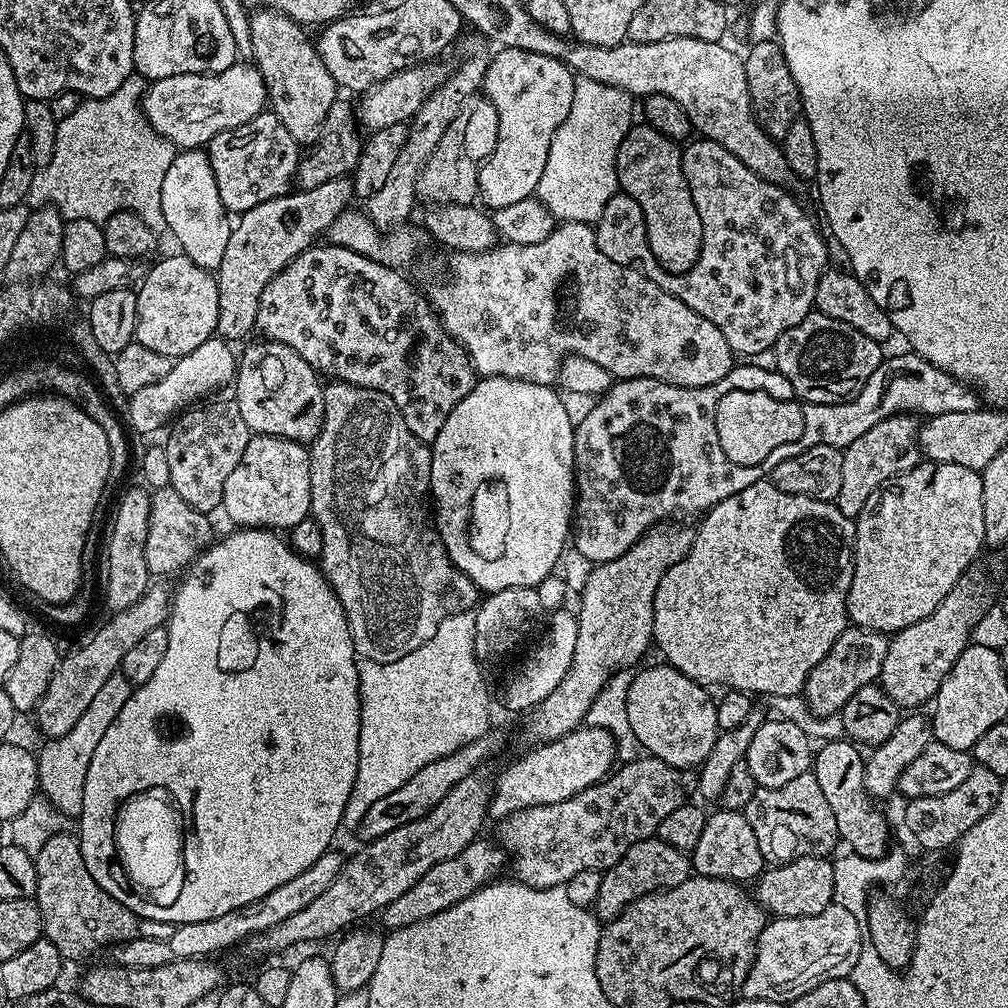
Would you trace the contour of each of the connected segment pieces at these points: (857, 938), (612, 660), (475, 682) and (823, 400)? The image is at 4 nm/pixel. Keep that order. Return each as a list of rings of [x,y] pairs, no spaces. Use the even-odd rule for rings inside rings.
[[[835,903],[822,910],[822,914],[769,919],[756,943],[754,962],[746,974],[743,999],[769,1000],[786,1006],[822,982],[848,978],[865,948],[861,921]]]
[[[656,525],[647,531],[642,538],[626,553],[608,563],[593,565],[591,574],[586,580],[586,586],[579,595],[578,607],[578,646],[574,646],[574,658],[566,678],[558,682],[558,690],[550,694],[538,707],[531,709],[527,717],[528,728],[537,736],[537,741],[547,742],[557,740],[570,734],[585,723],[590,706],[598,693],[608,685],[608,679],[613,674],[631,669],[631,664],[639,665],[644,651],[653,647],[652,627],[654,626],[654,596],[657,594],[658,583],[670,566],[680,562],[689,552],[693,544],[695,529],[686,526]]]
[[[475,611],[450,614],[434,630],[430,642],[422,642],[418,650],[410,650],[406,658],[398,662],[374,662],[360,660],[358,678],[360,679],[360,733],[358,734],[358,778],[354,778],[354,790],[350,790],[350,802],[346,802],[344,824],[359,829],[362,818],[378,798],[394,794],[398,786],[406,786],[406,781],[414,778],[422,766],[430,766],[446,754],[464,744],[482,738],[490,731],[488,724],[488,688],[484,685],[484,676],[480,673],[482,662],[476,656],[474,642]]]
[[[815,310],[809,312],[798,326],[790,326],[775,342],[775,371],[781,372],[806,404],[840,404],[858,395],[870,382],[870,374],[878,370],[882,353],[877,341],[866,338],[854,326],[846,326],[838,318],[826,318]]]

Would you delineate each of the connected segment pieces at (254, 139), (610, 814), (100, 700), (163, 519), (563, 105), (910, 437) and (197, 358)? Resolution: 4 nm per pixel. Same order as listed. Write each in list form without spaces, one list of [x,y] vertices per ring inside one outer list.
[[[270,110],[260,112],[250,122],[234,130],[222,130],[222,134],[214,134],[214,138],[206,146],[206,151],[210,158],[210,166],[214,170],[218,198],[230,214],[239,214],[262,202],[270,202],[270,198],[284,196],[293,187],[296,169],[299,168],[302,159],[301,145],[297,144],[294,138],[290,138],[290,130],[282,126],[282,118],[278,118]]]
[[[644,754],[635,760],[621,763],[603,780],[574,794],[574,798],[566,798],[566,802],[523,808],[513,816],[503,817],[499,821],[498,843],[510,857],[510,872],[511,868],[513,872],[511,875],[519,883],[531,888],[559,888],[570,878],[574,878],[578,870],[606,870],[614,866],[618,858],[622,858],[622,854],[630,850],[630,846],[640,840],[655,837],[662,818],[678,810],[678,806],[689,799],[693,784],[694,776],[691,771],[675,768],[662,762],[657,756]]]
[[[122,674],[106,678],[102,690],[86,706],[82,718],[70,726],[66,734],[57,736],[47,741],[41,752],[36,756],[38,778],[40,779],[40,792],[54,805],[65,817],[79,817],[82,810],[82,794],[86,790],[86,770],[90,770],[90,758],[94,758],[94,750],[98,742],[102,742],[106,730],[110,730],[110,722],[118,718],[118,710],[126,706],[130,694],[134,691],[133,685]]]
[[[170,486],[158,488],[151,493],[150,526],[146,530],[146,566],[149,577],[164,578],[183,573],[189,564],[214,542],[212,524],[205,513],[194,510],[194,506],[182,499],[182,494]]]
[[[500,48],[497,53],[488,61],[482,89],[498,110],[496,148],[480,165],[478,185],[479,199],[484,199],[483,207],[488,210],[522,202],[522,198],[535,193],[542,170],[546,170],[550,142],[558,126],[566,122],[566,114],[570,114],[577,81],[571,68],[546,54],[517,48]]]
[[[901,414],[886,418],[878,422],[878,426],[866,430],[862,438],[850,442],[850,446],[843,449],[843,454],[842,487],[838,489],[834,503],[838,510],[842,510],[842,514],[855,518],[866,506],[870,494],[879,492],[895,476],[901,476],[904,472],[909,472],[914,465],[921,463],[917,417]]]
[[[223,338],[202,342],[198,350],[179,357],[173,363],[170,374],[166,374],[166,378],[154,382],[154,386],[146,386],[145,389],[138,390],[138,394],[127,397],[129,420],[127,423],[130,428],[132,423],[131,431],[156,432],[164,423],[167,425],[181,410],[211,397],[208,395],[216,387],[224,388],[227,384],[229,387],[233,383],[238,367],[238,356],[235,351],[232,353],[232,348],[233,345]]]

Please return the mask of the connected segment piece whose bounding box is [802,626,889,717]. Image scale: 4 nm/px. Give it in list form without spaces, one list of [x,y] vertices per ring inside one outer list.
[[[849,626],[844,633],[830,646],[826,658],[810,670],[804,683],[802,697],[808,704],[814,716],[835,716],[843,708],[845,702],[862,686],[875,684],[880,679],[882,662],[886,659],[889,637],[882,632],[875,632],[869,628]]]

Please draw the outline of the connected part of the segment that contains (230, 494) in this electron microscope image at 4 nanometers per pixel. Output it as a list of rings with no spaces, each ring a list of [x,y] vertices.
[[[253,435],[242,462],[226,478],[222,512],[240,528],[287,530],[309,519],[311,511],[309,449],[297,440]]]

